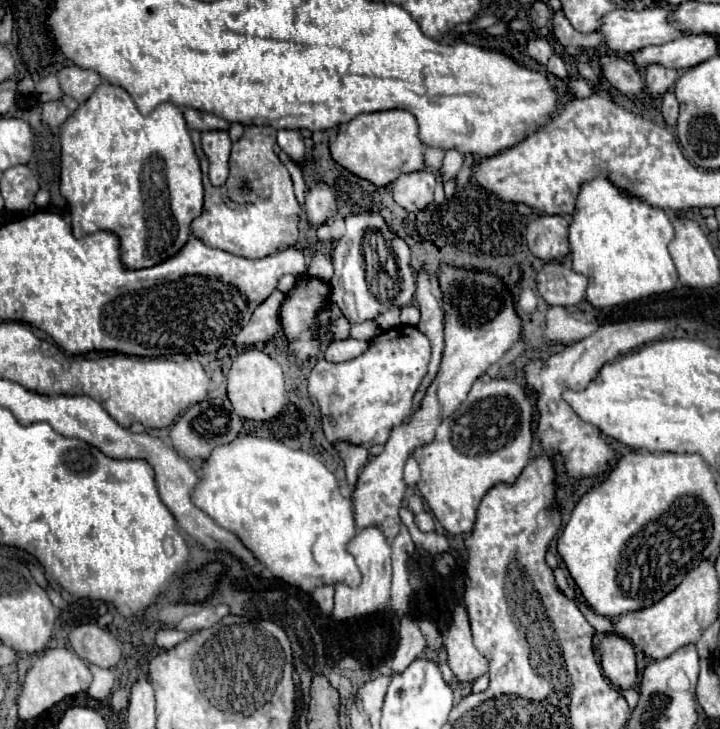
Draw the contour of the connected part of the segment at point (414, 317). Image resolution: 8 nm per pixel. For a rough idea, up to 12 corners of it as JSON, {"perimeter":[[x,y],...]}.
{"perimeter":[[415,306],[401,310],[401,324],[415,326],[419,322],[419,310]]}

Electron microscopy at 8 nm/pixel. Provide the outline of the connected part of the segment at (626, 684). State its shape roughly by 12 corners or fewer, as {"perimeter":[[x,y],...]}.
{"perimeter":[[621,636],[599,644],[601,666],[609,682],[635,688],[633,644]]}

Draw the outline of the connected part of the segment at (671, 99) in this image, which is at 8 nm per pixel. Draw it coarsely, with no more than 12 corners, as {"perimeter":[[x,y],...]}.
{"perimeter":[[673,92],[663,96],[663,118],[667,124],[677,122],[679,104]]}

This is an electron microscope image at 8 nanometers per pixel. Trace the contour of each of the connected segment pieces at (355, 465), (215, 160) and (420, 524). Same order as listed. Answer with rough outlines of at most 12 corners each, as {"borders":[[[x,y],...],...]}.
{"borders":[[[335,444],[345,462],[349,490],[353,492],[369,452],[361,446]],[[223,130],[205,132],[203,150],[211,162],[213,186],[227,180],[229,134]],[[429,512],[417,514],[415,524],[421,532],[433,532],[435,520]]]}

